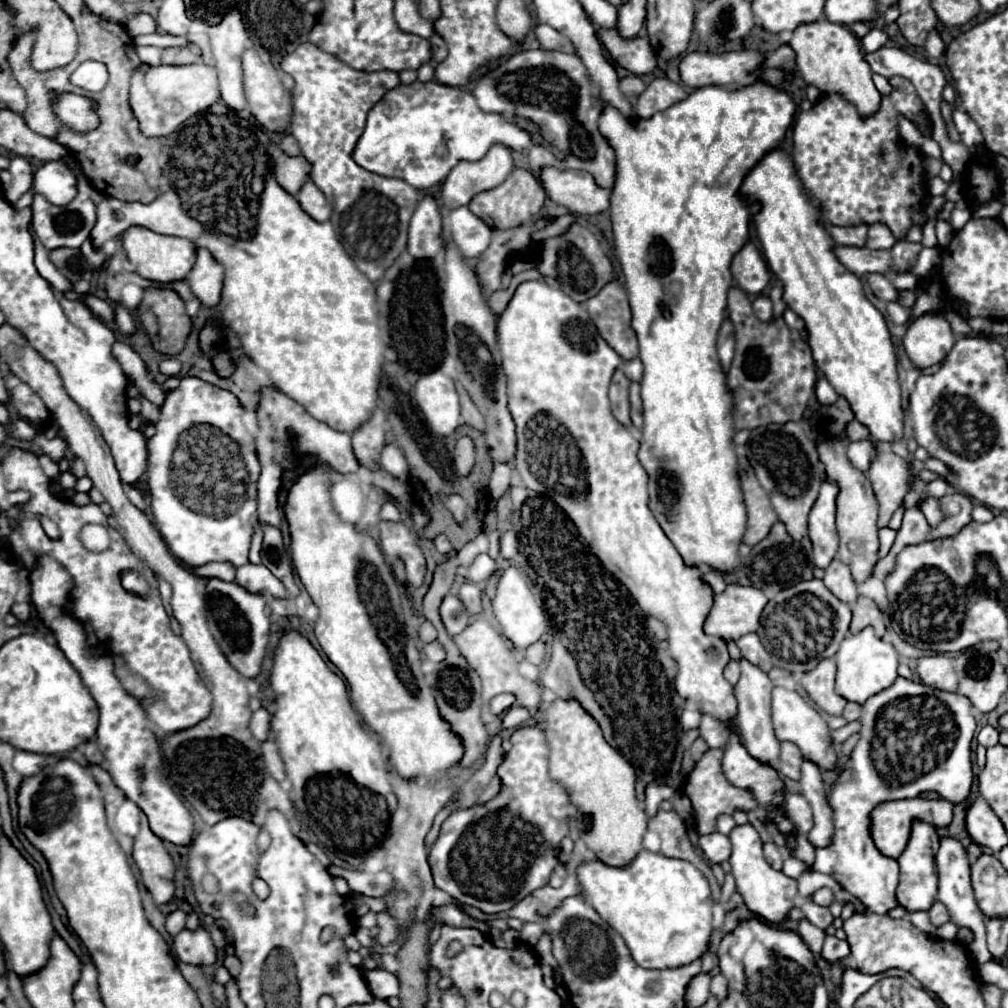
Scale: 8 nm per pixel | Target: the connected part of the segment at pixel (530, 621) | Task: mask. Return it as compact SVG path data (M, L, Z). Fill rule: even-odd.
M509 566L499 580L497 594L493 598L493 612L495 612L497 622L501 624L503 634L517 648L527 648L527 646L535 644L547 632L547 626L549 626L549 618L547 618L543 600L531 592L531 588L525 582L525 576L513 566Z

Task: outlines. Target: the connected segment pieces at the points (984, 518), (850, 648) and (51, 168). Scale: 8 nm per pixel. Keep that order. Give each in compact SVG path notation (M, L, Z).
M978 505L975 506L972 512L972 520L976 522L989 522L994 518L994 514L992 511L983 506L983 505Z
M867 626L859 634L849 634L841 642L841 646L835 654L835 662L837 662L835 692L849 702L865 704L867 698L875 696L877 692L889 688L895 682L895 678L897 678L897 658L899 658L897 650L891 644L885 644L881 638L877 638L871 626Z
M47 162L35 172L33 192L43 194L55 206L67 206L77 194L75 174L61 162Z

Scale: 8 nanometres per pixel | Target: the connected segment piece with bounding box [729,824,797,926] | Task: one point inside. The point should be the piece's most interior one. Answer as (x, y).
(770, 896)

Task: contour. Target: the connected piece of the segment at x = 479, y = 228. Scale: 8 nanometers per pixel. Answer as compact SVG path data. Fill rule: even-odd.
M467 206L451 210L445 228L465 258L479 258L491 242L491 228L479 216L471 214Z

